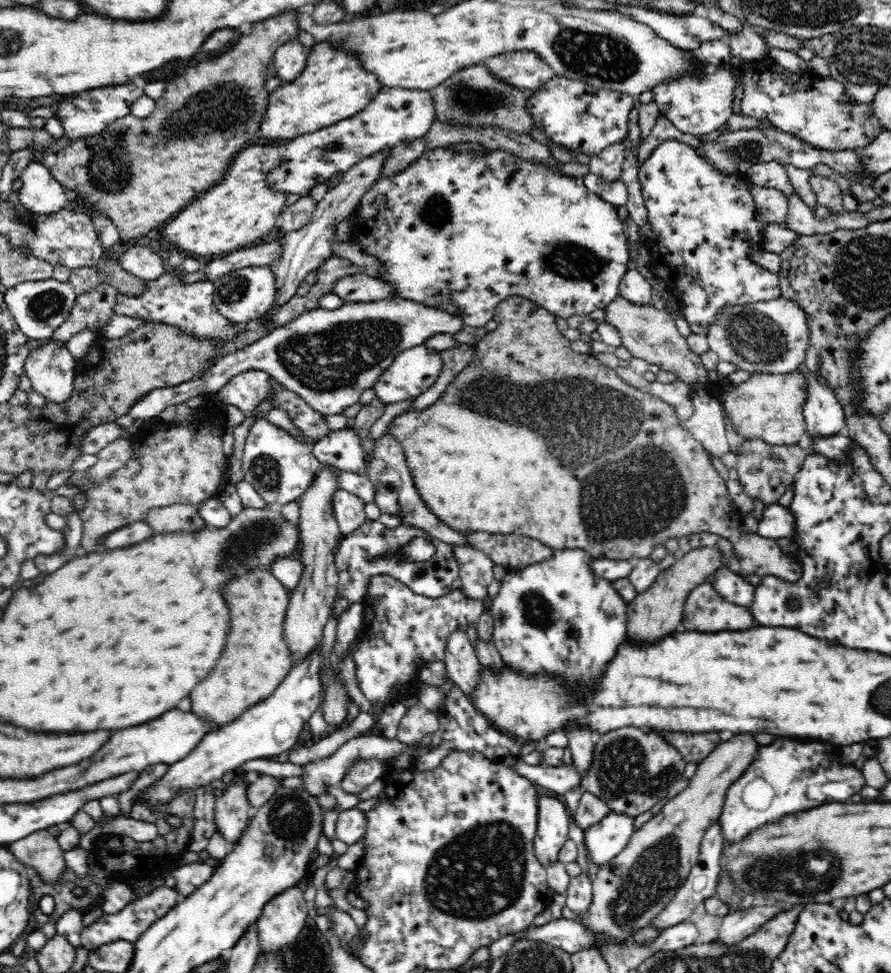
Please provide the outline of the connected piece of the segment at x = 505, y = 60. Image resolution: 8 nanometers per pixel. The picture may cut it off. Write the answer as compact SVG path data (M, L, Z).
M518 51L495 57L483 65L500 80L522 90L533 92L555 75L554 70L533 52Z

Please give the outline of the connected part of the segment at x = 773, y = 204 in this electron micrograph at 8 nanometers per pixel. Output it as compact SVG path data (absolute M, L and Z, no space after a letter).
M748 180L748 191L752 195L758 221L764 225L784 222L787 214L786 195L774 187L758 186Z

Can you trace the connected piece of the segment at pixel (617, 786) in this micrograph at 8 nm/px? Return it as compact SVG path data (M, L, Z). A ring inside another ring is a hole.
M626 726L598 735L592 768L580 787L582 792L591 793L605 802L611 813L636 819L666 798L670 786L684 776L686 768L682 754L658 733L646 734Z

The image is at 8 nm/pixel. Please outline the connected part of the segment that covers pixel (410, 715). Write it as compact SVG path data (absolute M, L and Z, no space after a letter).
M419 703L407 707L398 727L398 741L412 746L427 741L428 735L439 730L438 714Z

